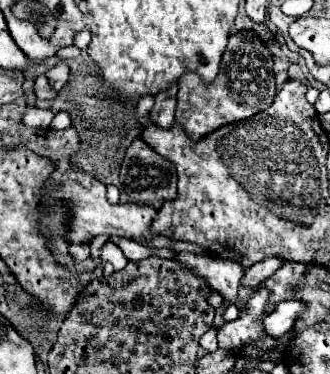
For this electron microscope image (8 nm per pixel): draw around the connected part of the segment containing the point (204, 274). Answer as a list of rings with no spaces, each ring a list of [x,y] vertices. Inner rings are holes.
[[[189,251],[175,253],[175,259],[181,261],[183,267],[189,267],[189,271],[197,271],[205,283],[209,283],[209,289],[223,295],[225,299],[235,299],[239,291],[241,277],[245,269],[235,261],[217,259],[211,255],[195,255]]]

